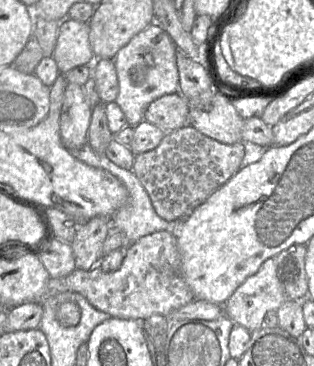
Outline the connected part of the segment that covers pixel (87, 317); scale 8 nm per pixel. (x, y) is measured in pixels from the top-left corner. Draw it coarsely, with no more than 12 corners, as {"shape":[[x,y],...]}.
{"shape":[[80,293],[55,294],[56,300],[74,300],[80,308],[78,345],[87,343],[96,326],[111,316],[93,307]]}

